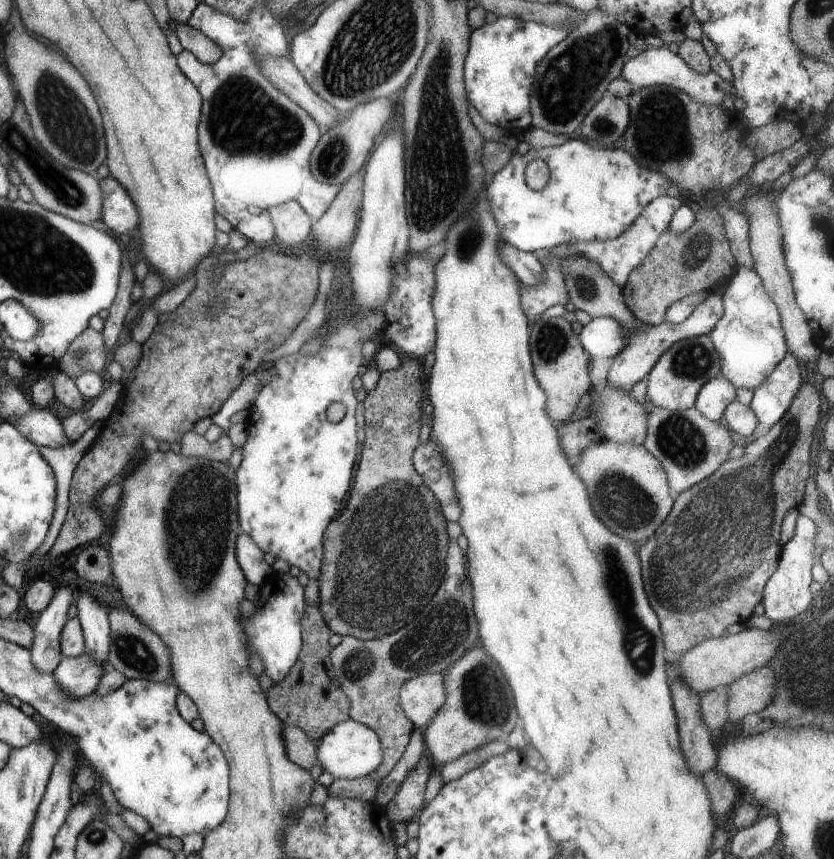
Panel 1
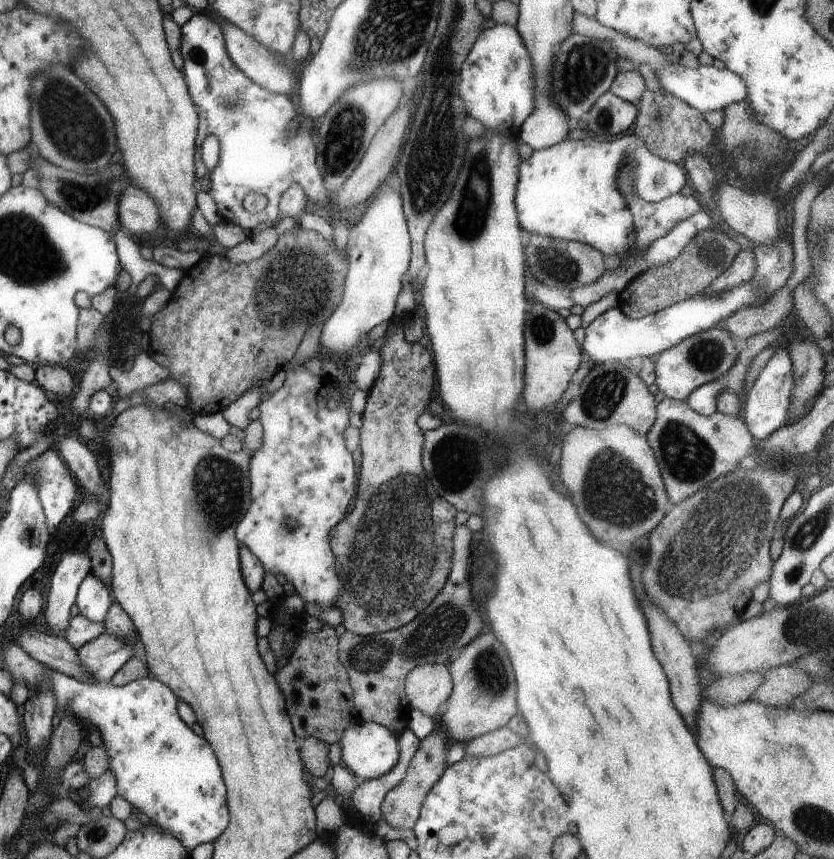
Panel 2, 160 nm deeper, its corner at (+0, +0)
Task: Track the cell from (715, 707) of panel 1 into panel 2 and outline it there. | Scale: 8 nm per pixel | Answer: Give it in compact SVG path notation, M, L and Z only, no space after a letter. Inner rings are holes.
M753 671L719 677L703 690L703 697L720 705L732 705L749 699L763 681L764 676Z

